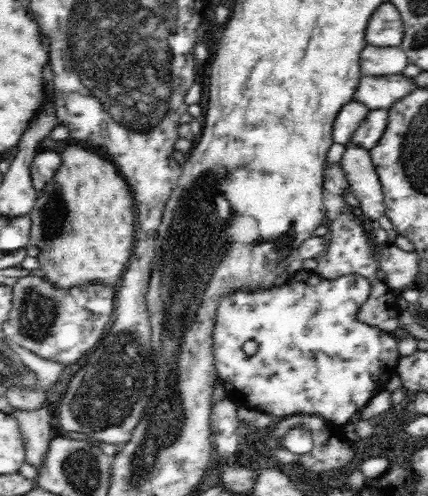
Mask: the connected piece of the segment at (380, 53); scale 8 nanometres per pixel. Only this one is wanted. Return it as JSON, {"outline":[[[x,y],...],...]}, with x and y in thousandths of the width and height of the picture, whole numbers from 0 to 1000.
{"outline":[[[862,89],[846,101],[841,125],[853,153],[932,149],[958,129],[937,95],[879,95]]]}

